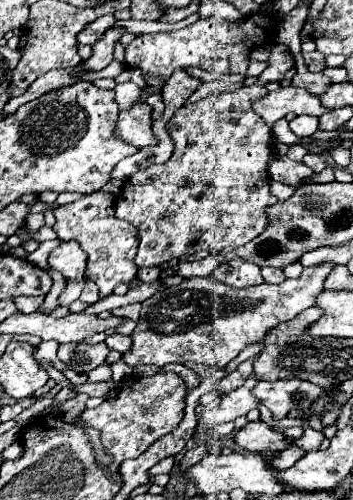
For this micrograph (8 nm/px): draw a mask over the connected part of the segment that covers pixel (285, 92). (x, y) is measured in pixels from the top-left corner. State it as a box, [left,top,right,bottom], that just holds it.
[254,87,328,129]

